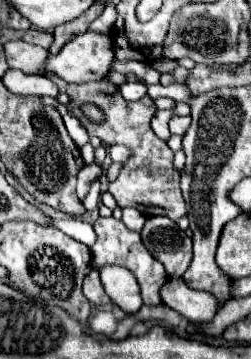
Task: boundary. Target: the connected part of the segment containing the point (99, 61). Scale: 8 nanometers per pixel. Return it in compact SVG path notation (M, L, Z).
M86 32L70 40L60 54L48 56L46 70L56 72L66 82L92 82L110 74L114 62L112 38Z

